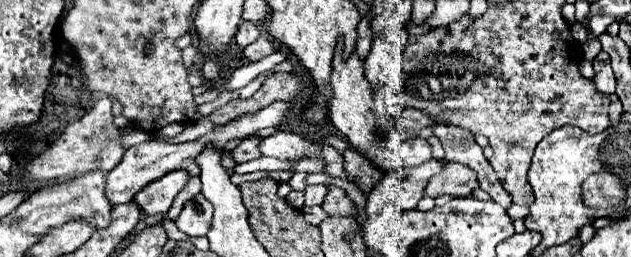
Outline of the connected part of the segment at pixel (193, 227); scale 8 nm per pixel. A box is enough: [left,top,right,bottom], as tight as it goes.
[175,193,213,237]

